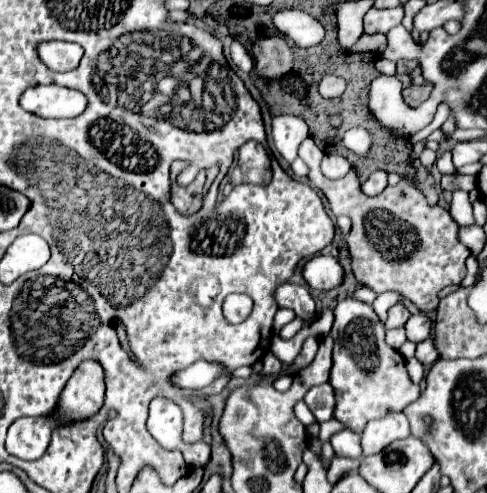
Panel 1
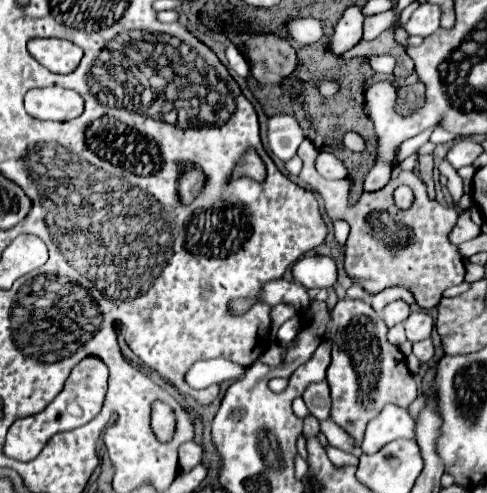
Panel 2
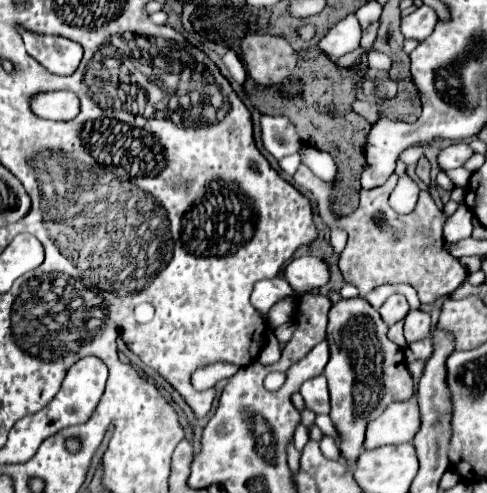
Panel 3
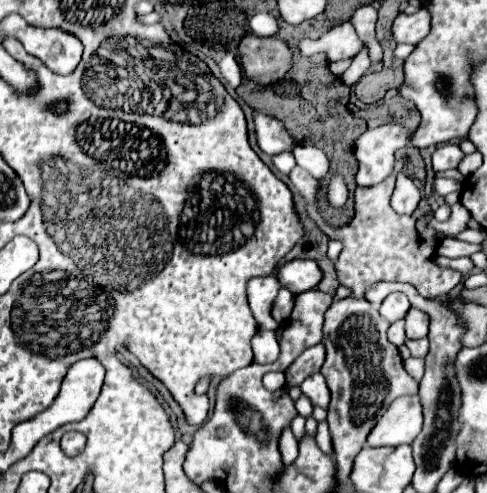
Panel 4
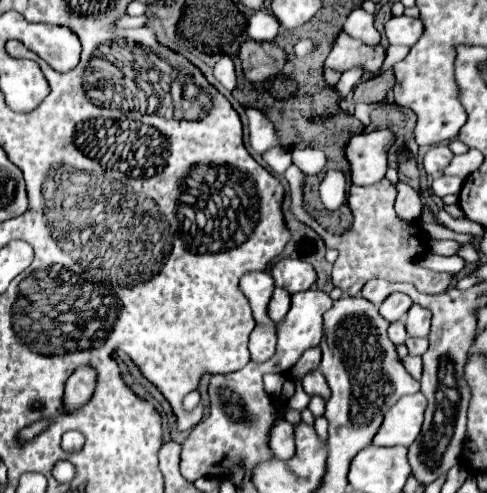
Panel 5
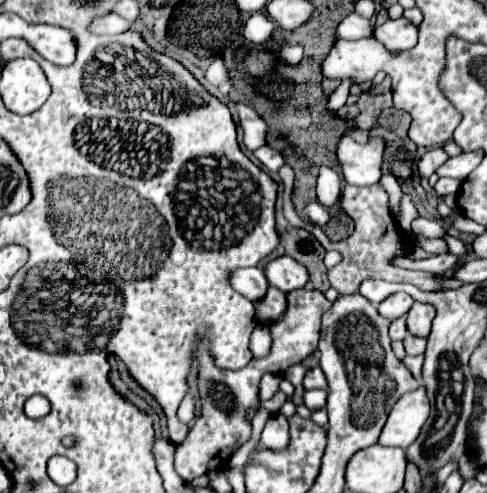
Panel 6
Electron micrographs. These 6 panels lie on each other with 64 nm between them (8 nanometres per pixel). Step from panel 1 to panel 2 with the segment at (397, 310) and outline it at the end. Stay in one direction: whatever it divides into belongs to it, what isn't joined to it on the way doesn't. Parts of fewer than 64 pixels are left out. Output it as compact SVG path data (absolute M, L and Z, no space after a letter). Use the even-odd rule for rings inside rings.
M394 300L382 310L382 318L388 324L388 328L396 326L398 322L404 322L410 316L410 306L404 300Z

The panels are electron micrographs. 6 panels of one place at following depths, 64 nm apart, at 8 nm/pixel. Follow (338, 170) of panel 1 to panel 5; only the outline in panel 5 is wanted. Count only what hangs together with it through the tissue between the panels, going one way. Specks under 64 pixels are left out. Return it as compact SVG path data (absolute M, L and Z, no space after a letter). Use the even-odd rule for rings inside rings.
M296 148L292 150L292 158L294 164L308 176L312 174L320 174L326 166L326 156L322 150L312 150L312 148Z

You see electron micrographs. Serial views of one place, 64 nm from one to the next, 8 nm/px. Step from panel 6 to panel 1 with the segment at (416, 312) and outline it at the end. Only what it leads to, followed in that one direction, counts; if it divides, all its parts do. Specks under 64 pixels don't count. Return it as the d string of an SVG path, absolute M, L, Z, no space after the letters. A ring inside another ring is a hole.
M420 312L420 314L410 316L410 320L404 324L404 328L406 328L408 340L412 340L412 342L418 344L418 342L422 342L422 340L426 340L430 336L430 332L432 332L432 320L430 320L428 314Z

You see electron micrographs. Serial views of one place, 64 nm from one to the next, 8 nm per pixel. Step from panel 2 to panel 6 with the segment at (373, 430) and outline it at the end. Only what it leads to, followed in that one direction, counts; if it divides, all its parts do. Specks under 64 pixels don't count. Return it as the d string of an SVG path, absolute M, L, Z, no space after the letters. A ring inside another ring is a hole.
M418 386L412 392L406 392L392 408L392 414L386 420L386 426L380 434L380 444L408 448L420 434L420 428L428 420L430 402L426 388Z

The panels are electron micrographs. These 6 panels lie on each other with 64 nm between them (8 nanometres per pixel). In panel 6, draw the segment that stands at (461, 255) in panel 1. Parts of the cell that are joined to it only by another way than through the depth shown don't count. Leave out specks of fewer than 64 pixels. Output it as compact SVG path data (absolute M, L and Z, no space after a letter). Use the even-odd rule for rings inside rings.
M282 166L278 170L278 176L282 178L282 184L284 184L284 218L294 228L304 228L304 230L312 232L326 251L336 250L342 254L342 262L328 272L330 286L336 288L340 294L354 294L354 292L358 292L360 282L366 280L366 278L378 278L378 280L386 280L386 282L410 282L410 284L418 286L420 290L438 290L440 288L440 284L432 278L430 272L410 272L410 270L402 270L402 268L390 266L394 256L400 256L400 254L404 254L410 248L410 242L406 242L406 240L402 240L398 236L398 226L396 226L396 222L394 222L394 218L392 218L392 214L388 210L388 196L386 196L386 192L384 192L384 188L380 184L372 184L372 186L365 187L348 184L344 186L339 204L343 211L351 217L356 228L354 228L352 236L348 236L346 240L330 242L326 238L326 234L318 226L302 220L294 212L294 206L292 206L292 200L290 200L292 180L294 180L292 168L290 166Z

